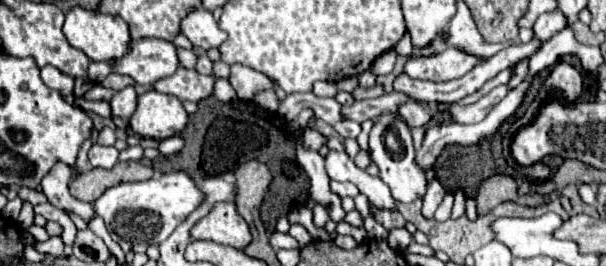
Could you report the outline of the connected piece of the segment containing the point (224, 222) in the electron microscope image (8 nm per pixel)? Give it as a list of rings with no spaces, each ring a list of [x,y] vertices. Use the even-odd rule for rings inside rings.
[[[220,202],[212,212],[192,228],[194,240],[212,240],[232,248],[246,248],[252,240],[246,220],[238,214],[234,202]]]

